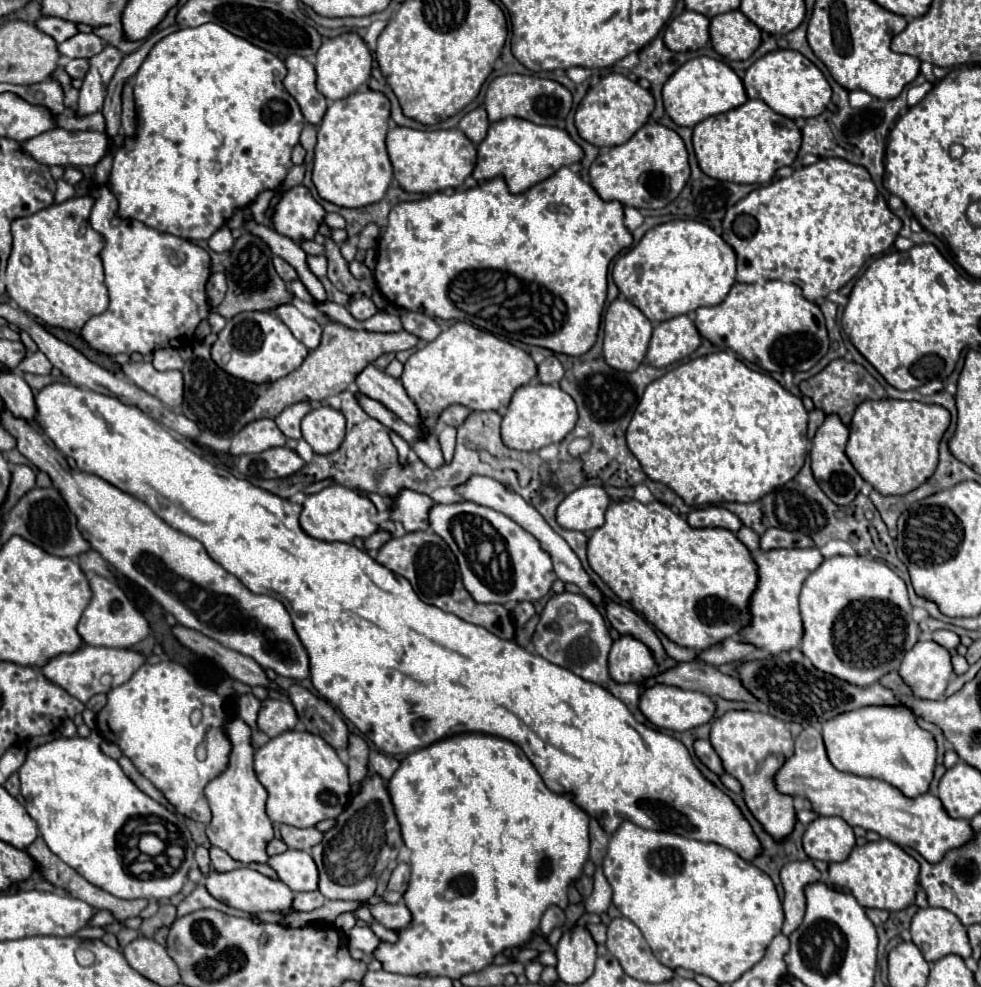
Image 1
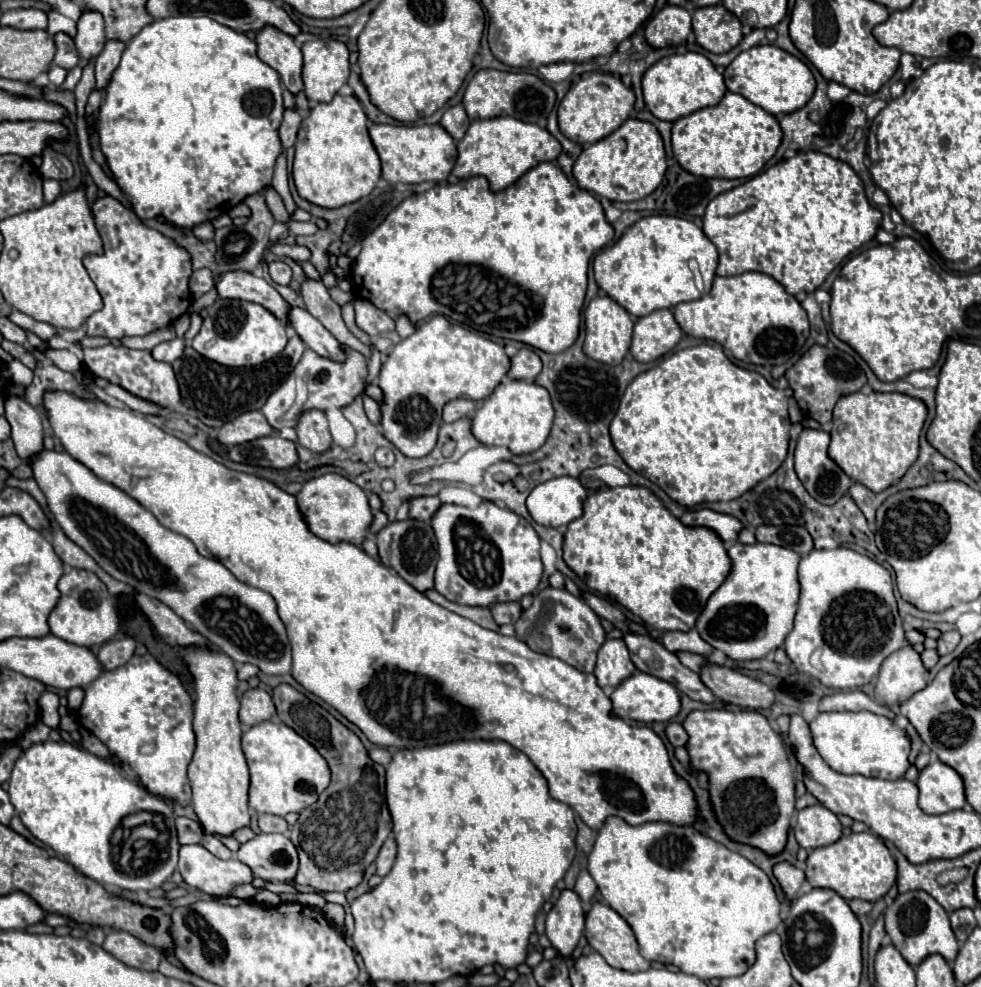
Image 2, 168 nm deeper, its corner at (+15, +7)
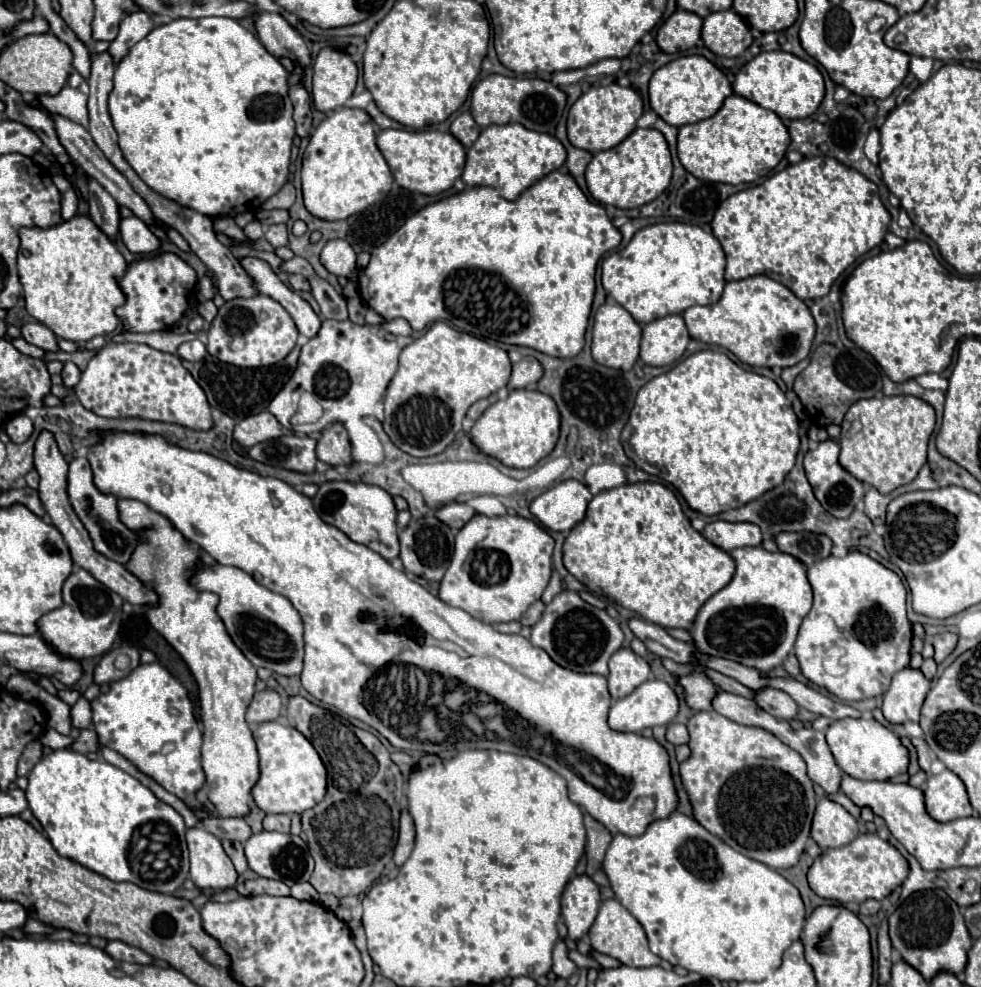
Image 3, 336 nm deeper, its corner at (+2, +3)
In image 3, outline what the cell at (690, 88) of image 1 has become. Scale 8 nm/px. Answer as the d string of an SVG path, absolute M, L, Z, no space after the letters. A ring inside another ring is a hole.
M681 56L661 66L649 82L649 104L671 126L685 126L713 116L731 94L733 88L727 76L703 56Z

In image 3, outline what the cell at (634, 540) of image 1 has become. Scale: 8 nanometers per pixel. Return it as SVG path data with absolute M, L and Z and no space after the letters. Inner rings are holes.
M657 482L627 484L593 496L585 520L569 532L563 544L563 564L591 592L597 588L623 608L633 610L641 618L663 628L685 630L693 626L699 608L723 586L727 586L735 574L733 558L693 530L675 494Z

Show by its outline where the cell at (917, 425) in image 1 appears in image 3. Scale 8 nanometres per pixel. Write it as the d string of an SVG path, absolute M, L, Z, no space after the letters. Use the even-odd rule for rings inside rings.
M885 396L857 400L841 424L841 466L857 480L889 494L909 484L927 462L927 442L935 428L935 410L915 396Z

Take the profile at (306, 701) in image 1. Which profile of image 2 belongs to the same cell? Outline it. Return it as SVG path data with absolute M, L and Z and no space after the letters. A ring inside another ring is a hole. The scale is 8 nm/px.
M280 684L272 692L272 700L278 718L318 750L318 754L328 762L332 774L330 786L310 808L300 812L296 824L290 828L290 840L300 854L300 868L294 882L316 890L336 892L356 888L362 882L366 866L374 862L384 840L392 832L384 792L386 770L382 764L370 760L368 750L352 730L296 688Z

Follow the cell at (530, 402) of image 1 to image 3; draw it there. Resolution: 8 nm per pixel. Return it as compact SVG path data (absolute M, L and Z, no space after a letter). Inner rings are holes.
M509 390L507 398L489 406L473 424L469 436L485 452L511 468L531 468L549 456L559 438L561 414L551 396L539 390Z

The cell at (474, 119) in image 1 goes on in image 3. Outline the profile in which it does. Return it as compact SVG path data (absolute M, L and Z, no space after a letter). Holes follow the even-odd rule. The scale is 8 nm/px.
M471 112L459 114L459 116L453 120L453 124L451 124L451 134L453 134L465 148L471 148L471 146L473 146L473 142L475 142L477 136L479 136L479 132L481 132L481 128L479 128L479 124L473 120Z

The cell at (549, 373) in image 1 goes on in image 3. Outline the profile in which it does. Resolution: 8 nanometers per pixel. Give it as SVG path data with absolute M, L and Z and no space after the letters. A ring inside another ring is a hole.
M523 358L521 362L513 364L513 374L511 374L511 380L509 380L509 388L525 388L525 386L531 386L531 384L537 384L543 376L543 366L537 358Z

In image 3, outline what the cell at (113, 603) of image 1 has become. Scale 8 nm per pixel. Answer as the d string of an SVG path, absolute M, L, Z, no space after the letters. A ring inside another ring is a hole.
M77 570L63 584L63 600L65 604L61 608L47 612L37 622L41 636L59 654L71 656L75 660L103 656L113 646L119 634L123 618L123 598L97 582L87 570Z

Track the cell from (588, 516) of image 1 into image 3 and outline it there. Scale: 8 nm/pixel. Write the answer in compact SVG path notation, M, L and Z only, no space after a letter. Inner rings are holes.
M565 480L537 496L529 508L545 528L569 532L585 518L591 498L593 494L583 482Z

